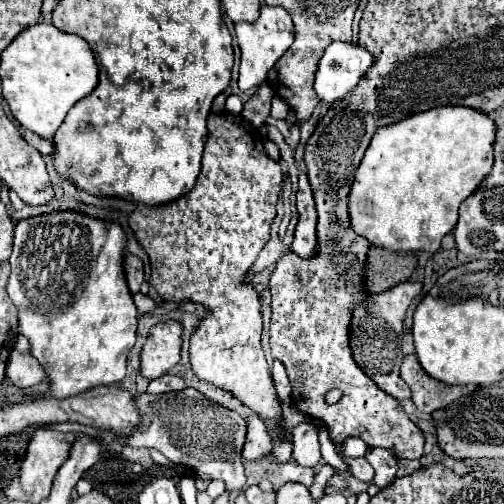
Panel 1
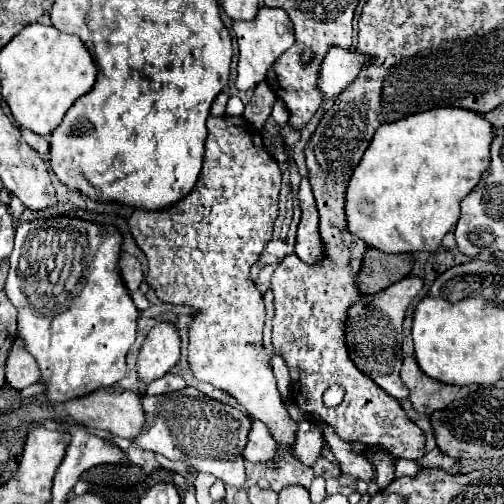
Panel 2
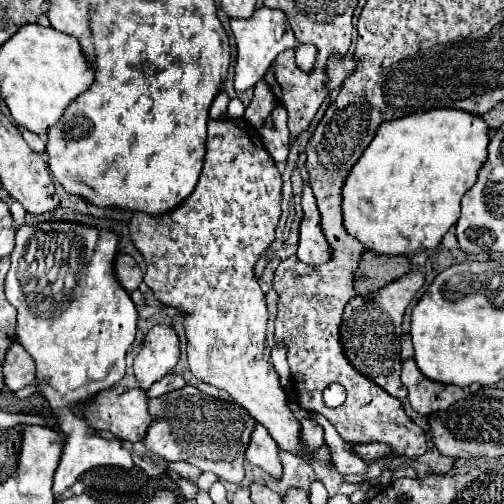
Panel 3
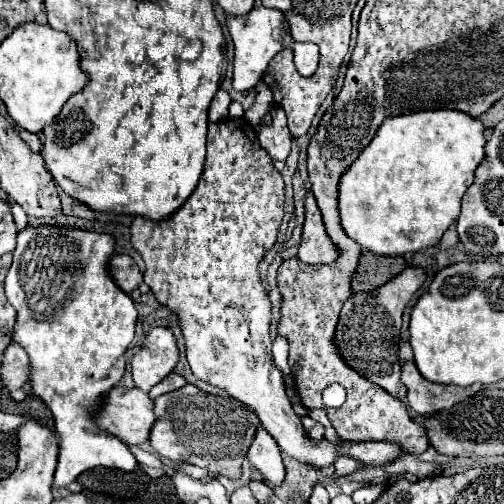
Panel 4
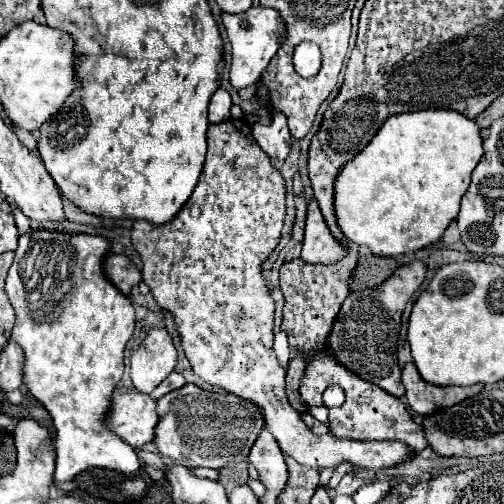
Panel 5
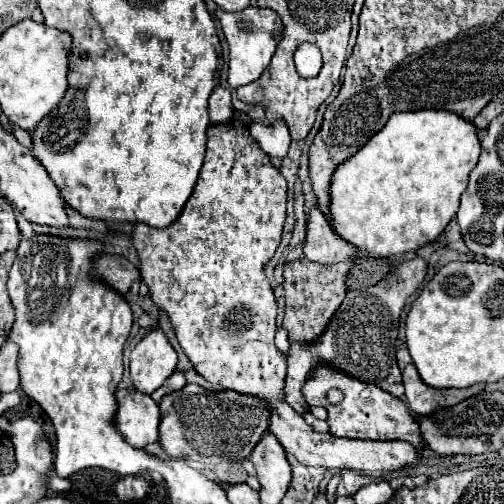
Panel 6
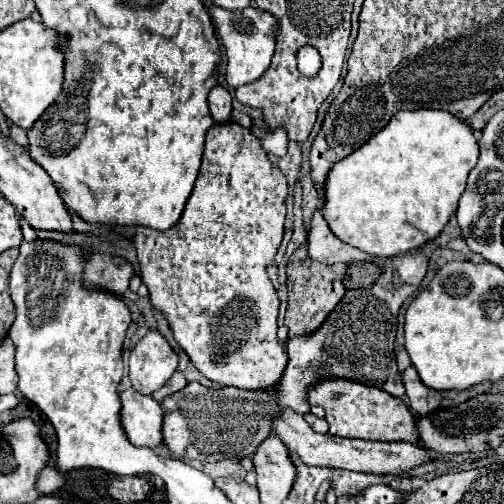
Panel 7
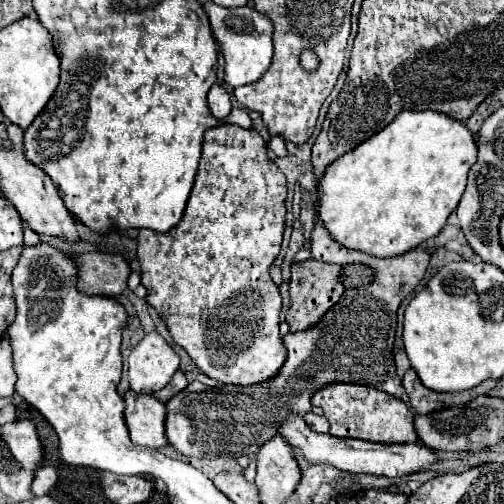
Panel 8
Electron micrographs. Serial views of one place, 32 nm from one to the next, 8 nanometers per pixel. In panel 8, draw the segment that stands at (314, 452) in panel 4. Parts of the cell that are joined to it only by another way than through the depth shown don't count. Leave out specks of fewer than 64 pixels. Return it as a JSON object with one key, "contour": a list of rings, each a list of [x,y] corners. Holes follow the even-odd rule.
{"contour":[[[218,124],[214,128],[208,128],[206,134],[204,134],[204,148],[202,148],[202,158],[200,158],[196,182],[194,182],[194,188],[190,192],[190,200],[186,204],[182,220],[174,228],[170,228],[168,232],[156,232],[156,230],[146,230],[146,228],[138,230],[136,240],[138,240],[140,276],[142,276],[142,284],[148,290],[148,296],[146,296],[148,304],[154,306],[158,310],[158,314],[166,320],[174,342],[178,346],[182,346],[190,354],[190,358],[196,362],[196,366],[208,378],[214,378],[214,380],[218,380],[222,384],[252,386],[252,384],[270,382],[286,362],[286,346],[284,346],[282,338],[278,336],[278,314],[280,314],[282,298],[280,298],[278,286],[272,282],[272,278],[268,274],[268,268],[276,260],[276,256],[280,252],[280,244],[282,244],[284,216],[286,216],[284,200],[286,200],[286,176],[282,174],[282,170],[274,162],[270,162],[262,136],[254,128],[246,130],[246,128],[236,126],[236,124]],[[288,414],[284,424],[278,426],[278,434],[310,464],[330,464],[334,468],[346,472],[360,472],[360,474],[380,474],[380,476],[408,476],[420,468],[430,466],[436,462],[436,454],[418,444],[380,444],[380,442],[366,442],[354,438],[334,438],[332,434],[318,434],[308,428],[302,416]]]}

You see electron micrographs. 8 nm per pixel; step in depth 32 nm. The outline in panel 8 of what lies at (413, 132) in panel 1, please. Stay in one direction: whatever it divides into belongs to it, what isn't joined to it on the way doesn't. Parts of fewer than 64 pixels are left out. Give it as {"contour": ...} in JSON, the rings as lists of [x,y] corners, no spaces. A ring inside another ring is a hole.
{"contour":[[[404,110],[392,124],[388,124],[388,128],[384,128],[384,132],[378,132],[372,140],[360,144],[360,148],[354,148],[330,164],[324,178],[318,182],[318,216],[330,236],[348,248],[376,258],[400,256],[418,248],[428,238],[438,236],[448,216],[456,210],[466,188],[466,176],[476,164],[476,140],[464,126],[466,124],[442,112]]]}

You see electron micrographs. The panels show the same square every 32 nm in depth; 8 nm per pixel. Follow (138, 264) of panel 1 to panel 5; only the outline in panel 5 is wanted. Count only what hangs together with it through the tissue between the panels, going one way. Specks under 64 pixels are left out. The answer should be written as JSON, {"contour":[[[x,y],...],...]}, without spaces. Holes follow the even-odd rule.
{"contour":[[[108,254],[104,260],[104,272],[122,294],[130,294],[132,286],[142,282],[140,270],[124,254]]]}

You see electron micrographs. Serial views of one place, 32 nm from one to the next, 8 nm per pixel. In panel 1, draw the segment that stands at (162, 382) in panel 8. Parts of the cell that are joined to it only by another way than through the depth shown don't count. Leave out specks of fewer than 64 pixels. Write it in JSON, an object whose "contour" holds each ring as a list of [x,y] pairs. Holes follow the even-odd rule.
{"contour":[[[162,320],[150,328],[140,354],[140,372],[146,378],[158,378],[180,362],[182,322]]]}

